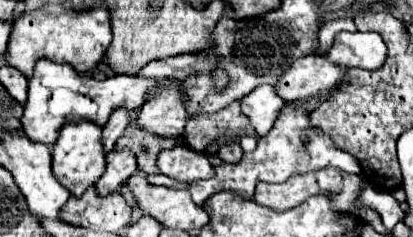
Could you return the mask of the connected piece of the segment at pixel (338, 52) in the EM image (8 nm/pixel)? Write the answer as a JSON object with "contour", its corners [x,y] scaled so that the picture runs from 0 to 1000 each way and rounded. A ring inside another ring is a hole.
{"contour":[[[818,135],[789,245],[828,295],[915,295],[935,262],[935,228],[935,186],[910,135]]]}

